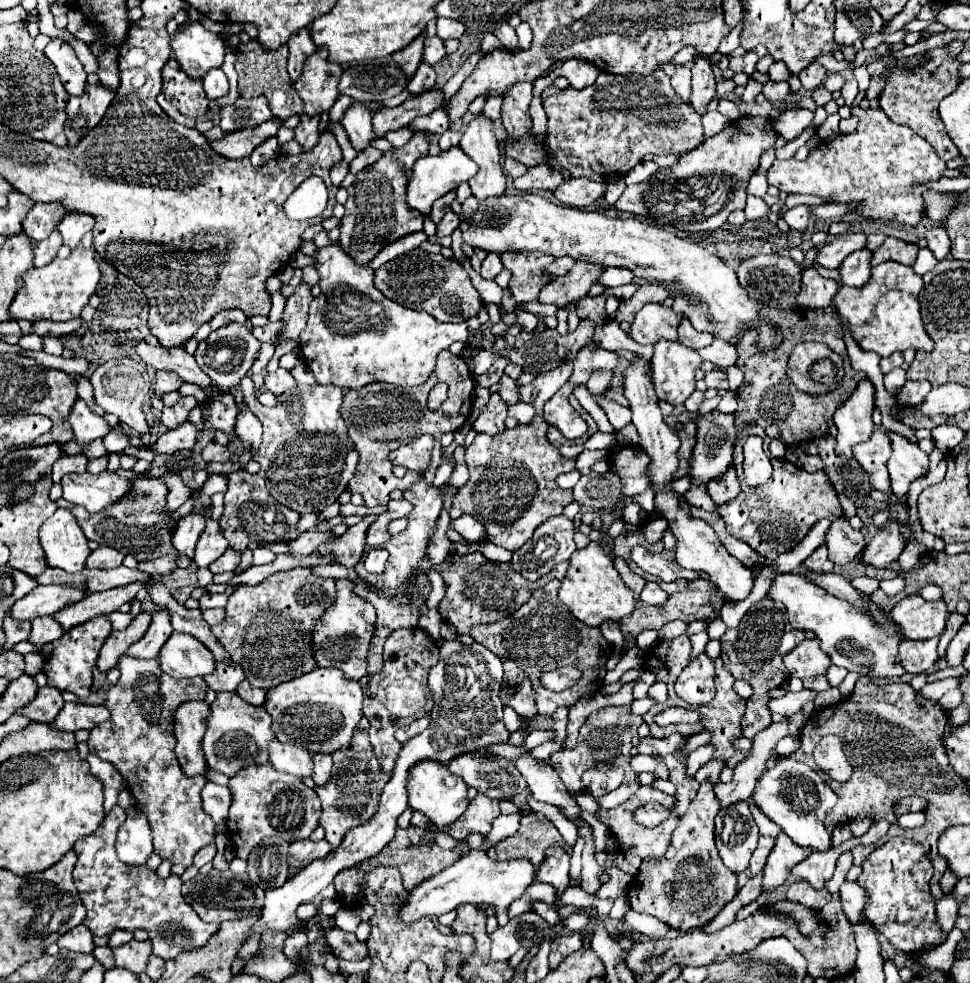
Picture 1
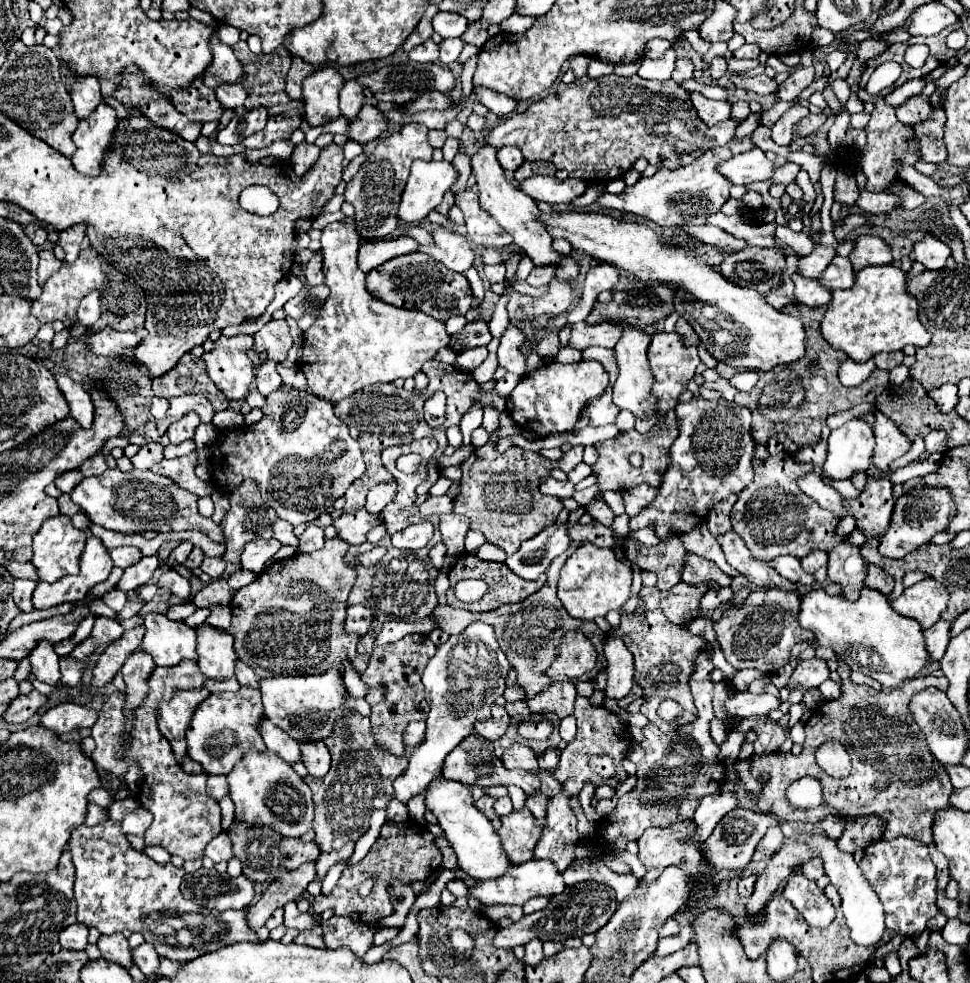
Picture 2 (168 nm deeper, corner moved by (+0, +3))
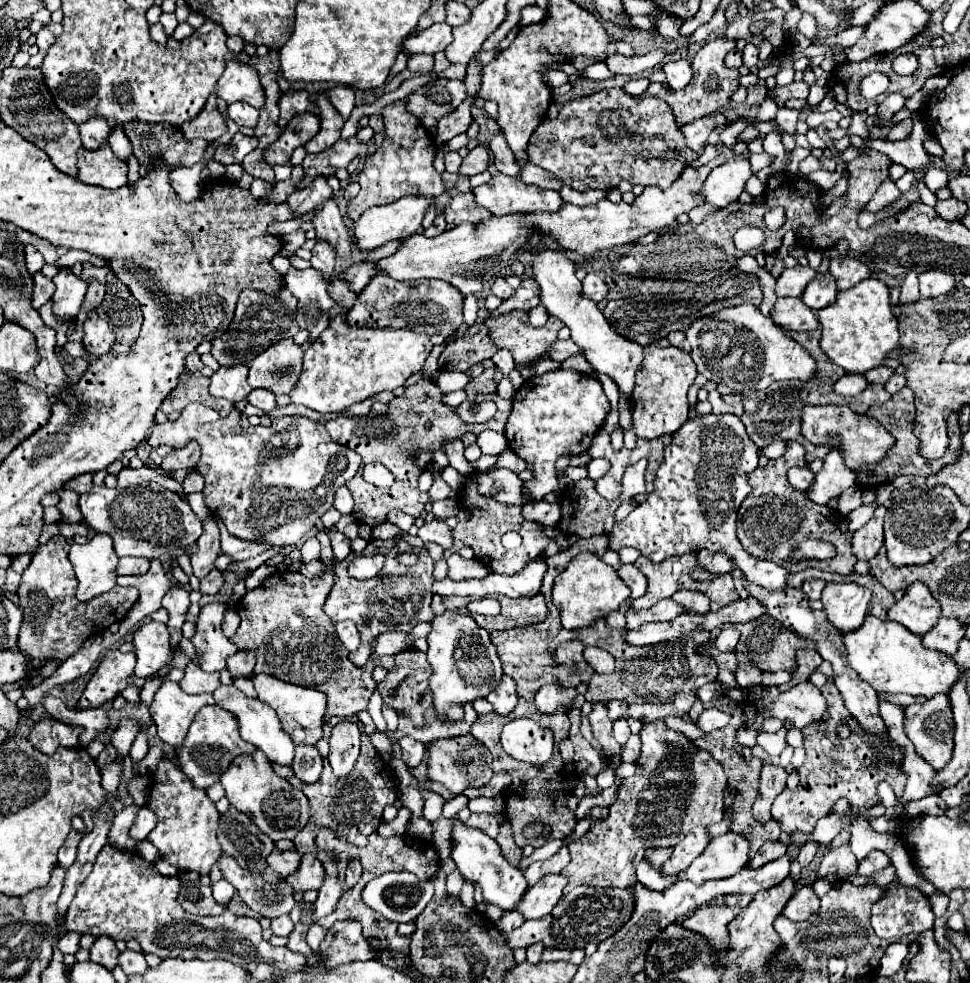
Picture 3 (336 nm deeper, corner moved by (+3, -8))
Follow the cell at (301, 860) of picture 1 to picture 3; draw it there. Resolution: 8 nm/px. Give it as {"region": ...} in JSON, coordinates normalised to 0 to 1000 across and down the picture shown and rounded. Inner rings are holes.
{"region":[[[282,865],[276,873],[274,873],[274,877],[276,877],[276,881],[280,883],[280,885],[285,885],[291,893],[295,893],[297,889],[301,889],[307,881],[309,881],[309,869],[305,867],[305,865],[295,865],[295,867],[291,867],[291,865]]]}

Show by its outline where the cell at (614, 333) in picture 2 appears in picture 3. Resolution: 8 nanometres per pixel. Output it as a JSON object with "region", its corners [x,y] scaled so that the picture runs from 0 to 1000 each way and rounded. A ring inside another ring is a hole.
{"region":[[[573,346],[573,348],[565,354],[565,364],[569,364],[569,366],[584,366],[584,364],[596,360],[596,358],[600,360],[600,356],[598,356],[590,346],[584,346],[584,348]]]}

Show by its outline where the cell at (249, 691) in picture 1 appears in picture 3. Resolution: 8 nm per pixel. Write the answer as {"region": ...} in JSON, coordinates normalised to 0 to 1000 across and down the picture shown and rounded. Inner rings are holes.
{"region":[[[245,661],[235,669],[235,682],[239,688],[260,686],[262,675],[264,675],[264,667],[260,665],[260,661]]]}

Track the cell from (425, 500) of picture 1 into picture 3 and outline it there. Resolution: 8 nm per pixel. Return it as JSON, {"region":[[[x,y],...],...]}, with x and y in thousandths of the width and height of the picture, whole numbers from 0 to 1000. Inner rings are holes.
{"region":[[[408,547],[404,549],[384,549],[379,553],[377,560],[398,560],[398,562],[425,562],[431,566],[431,572],[425,574],[425,576],[414,576],[410,574],[410,570],[406,566],[400,566],[400,570],[396,572],[396,578],[392,580],[392,584],[384,590],[367,590],[367,588],[361,588],[359,586],[359,572],[363,568],[357,568],[353,572],[346,572],[344,574],[344,596],[342,596],[342,602],[338,606],[338,610],[334,612],[334,623],[340,627],[340,630],[346,634],[358,630],[363,630],[367,633],[369,641],[371,643],[371,649],[375,651],[371,657],[377,655],[377,663],[373,663],[373,659],[369,659],[367,663],[361,663],[361,673],[367,675],[367,678],[375,678],[379,673],[379,665],[381,665],[381,653],[386,649],[384,643],[379,643],[379,639],[373,635],[373,616],[379,616],[379,625],[384,627],[384,641],[392,641],[392,639],[408,639],[408,627],[410,627],[410,641],[416,641],[416,643],[423,643],[431,633],[443,633],[447,629],[447,623],[443,619],[443,612],[445,612],[445,594],[447,594],[447,586],[445,586],[445,580],[447,580],[447,570],[441,566],[439,560],[425,560],[423,553],[416,553],[416,551],[408,551]]]}

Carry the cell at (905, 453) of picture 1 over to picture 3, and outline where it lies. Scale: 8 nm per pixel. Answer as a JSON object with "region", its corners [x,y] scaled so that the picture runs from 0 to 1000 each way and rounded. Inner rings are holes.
{"region":[[[829,413],[827,415],[827,444],[841,454],[854,454],[856,458],[868,458],[870,472],[874,476],[887,476],[889,472],[905,470],[922,454],[922,446],[901,425],[878,419],[874,413]],[[862,444],[864,448],[854,448]]]}

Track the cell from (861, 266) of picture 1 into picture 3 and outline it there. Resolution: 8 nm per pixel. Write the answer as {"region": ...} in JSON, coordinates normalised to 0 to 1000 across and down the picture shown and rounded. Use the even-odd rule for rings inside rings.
{"region":[[[843,279],[829,293],[827,307],[837,315],[845,315],[845,313],[856,311],[862,305],[862,299],[864,295],[862,295],[862,287],[858,285],[858,279]]]}

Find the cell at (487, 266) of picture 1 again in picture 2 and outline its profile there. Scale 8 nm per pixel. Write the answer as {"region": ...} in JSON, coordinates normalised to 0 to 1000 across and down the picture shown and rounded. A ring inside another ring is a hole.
{"region":[[[512,268],[512,270],[500,270],[500,282],[510,288],[510,286],[519,286],[521,284],[521,270]]]}

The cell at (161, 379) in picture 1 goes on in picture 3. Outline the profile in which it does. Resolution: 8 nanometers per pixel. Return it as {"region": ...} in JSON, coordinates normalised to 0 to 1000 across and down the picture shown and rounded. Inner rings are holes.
{"region":[[[206,378],[202,380],[188,380],[184,385],[184,393],[173,401],[173,405],[167,409],[165,417],[173,423],[173,427],[181,427],[186,419],[196,411],[196,409],[206,409],[223,417],[227,423],[235,423],[237,417],[241,415],[241,409],[235,407],[225,407],[216,403],[214,399],[216,385],[208,383]]]}

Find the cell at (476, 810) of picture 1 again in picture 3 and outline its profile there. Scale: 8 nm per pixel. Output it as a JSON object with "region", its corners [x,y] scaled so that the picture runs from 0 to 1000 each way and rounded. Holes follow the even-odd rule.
{"region":[[[485,828],[485,832],[480,834],[480,840],[489,840],[497,844],[505,852],[511,852],[513,848],[513,834],[509,828]]]}

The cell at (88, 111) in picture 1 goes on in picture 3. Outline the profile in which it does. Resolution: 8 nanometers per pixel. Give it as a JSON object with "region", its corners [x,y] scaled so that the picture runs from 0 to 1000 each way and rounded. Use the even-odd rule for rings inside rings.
{"region":[[[111,146],[97,155],[82,151],[80,183],[87,187],[97,187],[97,189],[120,193],[132,187],[132,169],[118,159]]]}

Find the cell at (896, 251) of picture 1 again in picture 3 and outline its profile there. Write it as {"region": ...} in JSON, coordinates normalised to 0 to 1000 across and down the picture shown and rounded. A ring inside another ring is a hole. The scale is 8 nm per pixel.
{"region":[[[876,260],[858,262],[854,277],[860,281],[864,295],[874,295],[874,293],[882,291],[885,287],[889,287],[889,285],[899,281],[897,275],[887,264],[876,262]]]}

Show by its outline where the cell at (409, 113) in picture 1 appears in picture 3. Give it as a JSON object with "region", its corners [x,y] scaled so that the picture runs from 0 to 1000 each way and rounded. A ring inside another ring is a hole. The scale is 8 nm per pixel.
{"region":[[[361,140],[361,142],[348,142],[342,151],[330,155],[330,157],[315,157],[315,161],[311,165],[313,179],[307,185],[305,193],[311,193],[311,191],[320,189],[330,179],[332,181],[344,179],[344,175],[348,171],[357,171],[363,161],[377,159],[377,155],[379,155],[377,146],[363,144],[363,140]]]}

